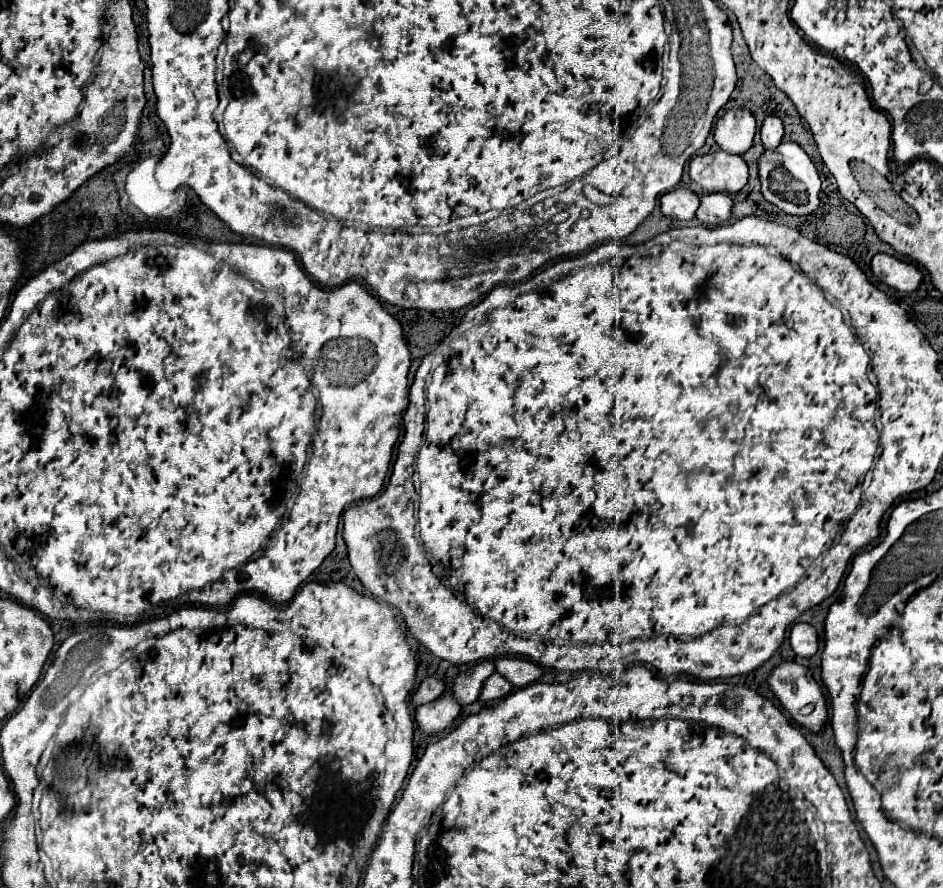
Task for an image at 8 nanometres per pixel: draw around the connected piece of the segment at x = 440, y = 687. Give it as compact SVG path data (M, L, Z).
M426 677L420 687L416 689L416 693L412 695L412 705L418 707L418 705L424 705L426 701L434 701L436 697L440 697L444 691L444 681L438 679L438 677Z

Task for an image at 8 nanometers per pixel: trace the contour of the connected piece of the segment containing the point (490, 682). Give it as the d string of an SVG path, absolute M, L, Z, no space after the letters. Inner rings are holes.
M494 673L494 675L490 675L490 677L486 679L480 699L482 699L482 701L500 699L500 697L506 697L510 691L512 691L512 683L510 683L506 677L502 677L500 673Z

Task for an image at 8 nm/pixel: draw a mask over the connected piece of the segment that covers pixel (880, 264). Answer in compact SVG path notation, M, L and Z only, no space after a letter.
M878 253L874 255L872 263L872 273L878 277L882 283L894 287L896 291L916 291L918 285L922 283L922 273L914 263L900 261L892 255Z

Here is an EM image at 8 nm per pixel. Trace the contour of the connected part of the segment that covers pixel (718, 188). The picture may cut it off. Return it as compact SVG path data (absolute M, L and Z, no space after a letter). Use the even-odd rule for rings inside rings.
M716 151L690 161L690 179L708 193L738 193L748 183L748 167L740 155Z

